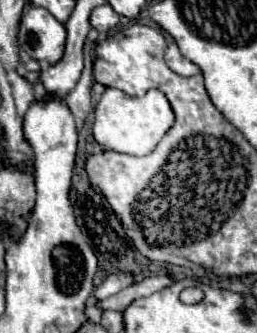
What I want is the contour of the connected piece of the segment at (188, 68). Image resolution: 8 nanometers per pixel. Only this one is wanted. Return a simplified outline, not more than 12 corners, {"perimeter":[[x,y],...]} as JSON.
{"perimeter":[[175,42],[167,46],[165,60],[173,72],[195,76],[197,64],[179,52]]}

